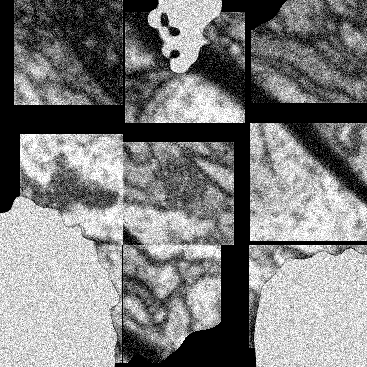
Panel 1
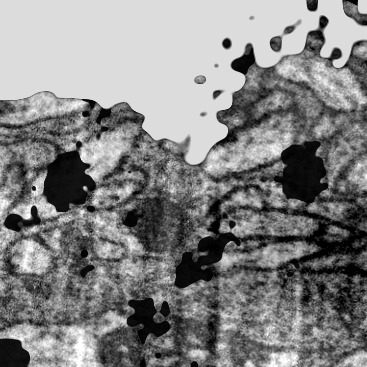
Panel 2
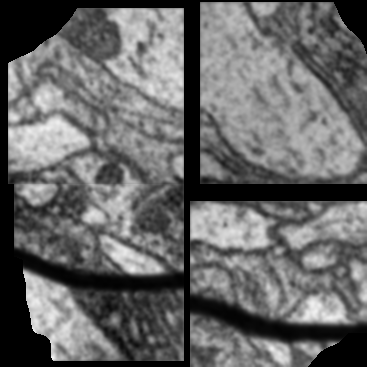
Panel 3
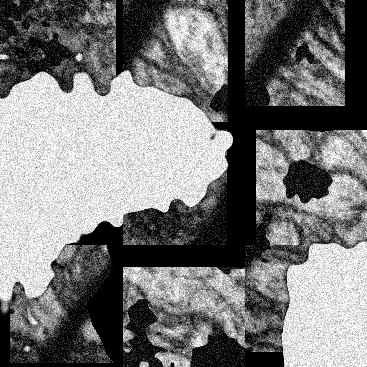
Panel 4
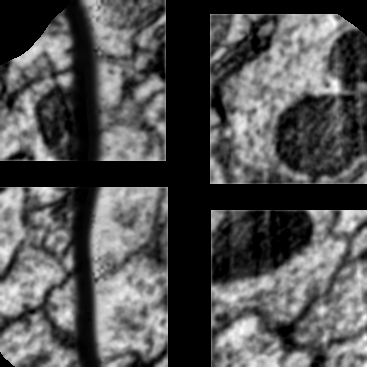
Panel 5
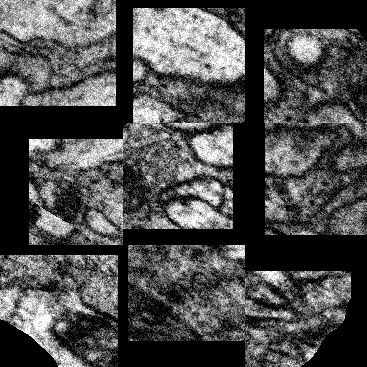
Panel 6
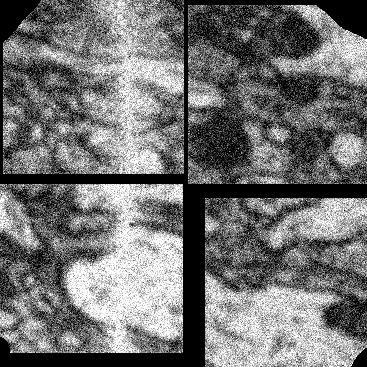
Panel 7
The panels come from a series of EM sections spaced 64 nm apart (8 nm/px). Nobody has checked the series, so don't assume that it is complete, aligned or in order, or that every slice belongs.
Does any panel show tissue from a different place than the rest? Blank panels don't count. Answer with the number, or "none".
5

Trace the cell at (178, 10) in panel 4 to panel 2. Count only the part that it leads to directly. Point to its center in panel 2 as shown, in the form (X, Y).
(337, 85)

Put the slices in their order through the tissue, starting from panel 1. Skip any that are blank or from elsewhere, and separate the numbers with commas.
1, 3, 7, 2, 6, 4

